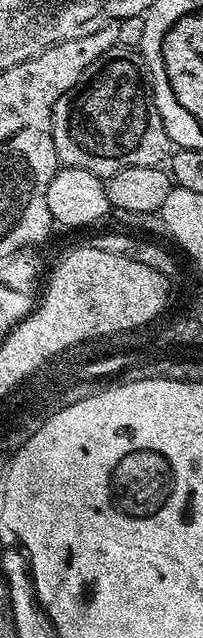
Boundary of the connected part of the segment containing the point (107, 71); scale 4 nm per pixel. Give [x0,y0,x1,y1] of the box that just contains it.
[56,43,170,175]

